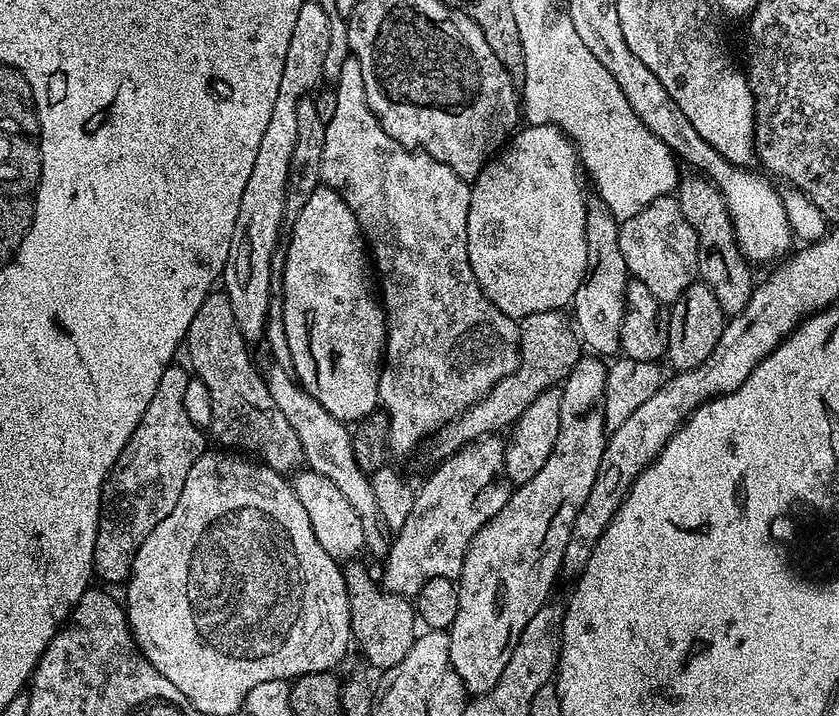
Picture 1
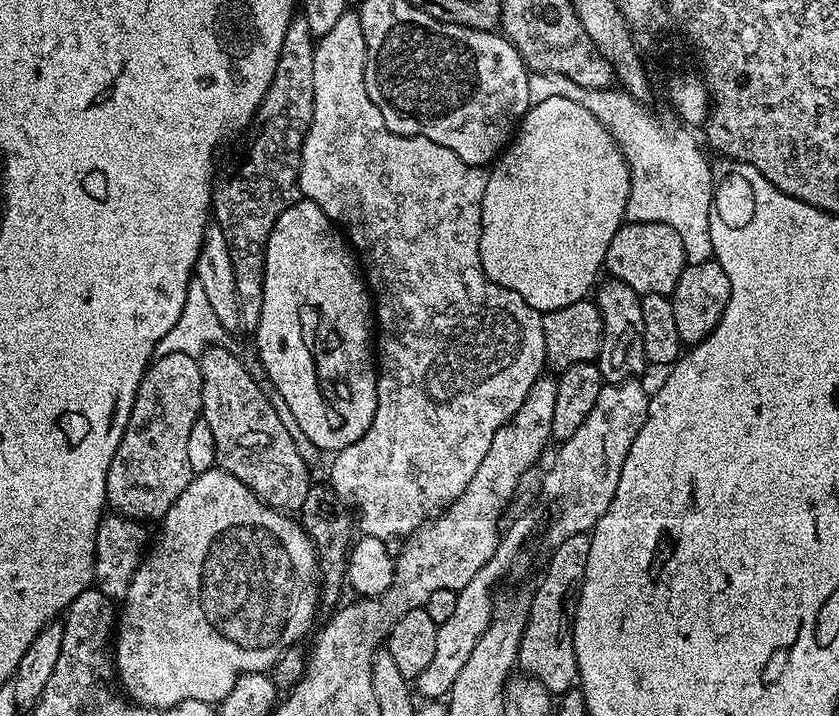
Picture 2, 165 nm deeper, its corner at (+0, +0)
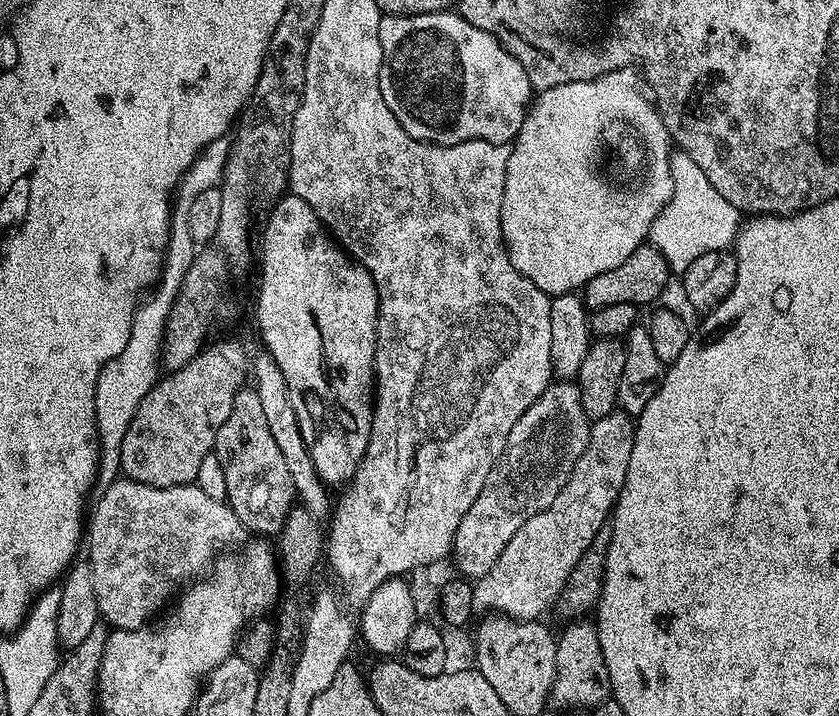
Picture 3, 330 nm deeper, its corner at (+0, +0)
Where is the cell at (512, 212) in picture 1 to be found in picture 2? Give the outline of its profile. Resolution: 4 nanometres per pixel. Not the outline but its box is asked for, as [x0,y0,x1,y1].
[478,98,630,314]

